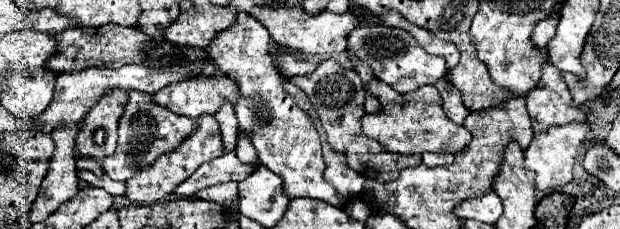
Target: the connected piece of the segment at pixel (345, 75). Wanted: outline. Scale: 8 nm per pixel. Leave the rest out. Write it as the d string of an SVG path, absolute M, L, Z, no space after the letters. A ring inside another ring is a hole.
M326 59L320 61L316 71L306 75L306 77L298 77L298 87L308 95L310 103L314 105L322 127L328 135L328 143L336 153L346 155L346 165L354 171L360 171L364 177L372 177L378 181L394 181L402 169L406 167L416 167L422 163L422 157L418 155L398 155L398 153L390 153L384 151L380 147L378 141L372 141L368 137L364 137L362 129L360 129L360 117L364 115L364 83L360 79L360 75L356 71L348 71L344 67L340 67L336 61Z

